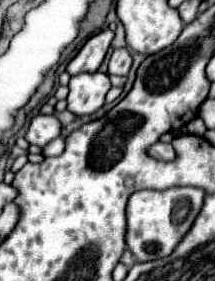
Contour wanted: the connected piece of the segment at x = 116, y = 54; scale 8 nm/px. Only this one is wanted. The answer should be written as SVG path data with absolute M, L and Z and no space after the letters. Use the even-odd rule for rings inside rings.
M115 49L109 59L109 75L127 75L131 69L131 55L127 49Z

